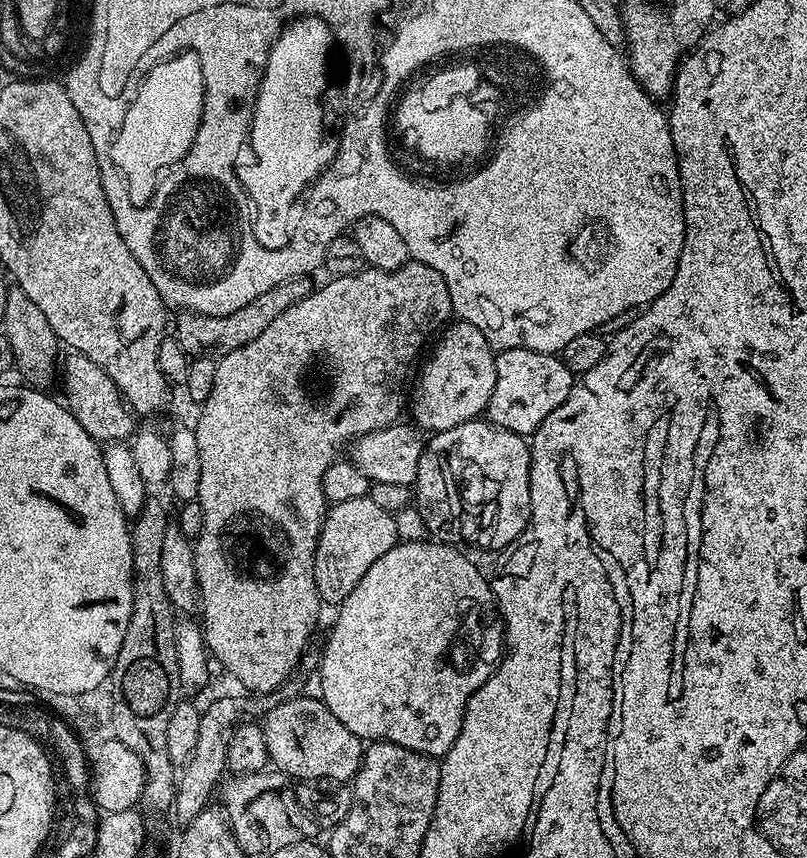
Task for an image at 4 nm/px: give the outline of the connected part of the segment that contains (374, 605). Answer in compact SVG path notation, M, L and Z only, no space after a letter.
M431 539L405 540L397 542L370 570L366 570L362 582L350 590L350 594L338 605L340 612L336 616L336 621L332 624L332 633L328 636L328 641L324 644L324 653L320 656L320 692L319 699L324 705L346 726L346 730L353 732L364 742L375 742L385 740L398 746L406 746L406 750L421 752L423 756L433 758L443 758L454 746L458 738L458 730L462 730L462 718L466 710L466 702L490 678L499 664L504 646L504 626L502 617L496 606L496 598L492 594L492 585L482 573L476 569L476 564L468 556L463 556L459 547L443 542L433 542Z

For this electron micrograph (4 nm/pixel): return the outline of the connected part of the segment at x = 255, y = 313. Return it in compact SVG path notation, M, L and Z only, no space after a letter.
M311 275L295 276L286 282L278 282L278 286L270 286L266 294L258 294L254 302L246 302L246 306L242 306L242 310L234 310L234 314L207 316L187 310L177 311L174 316L174 328L176 324L174 339L192 358L198 356L219 358L230 354L230 350L238 350L246 346L246 342L254 342L254 338L258 338L258 334L262 334L262 330L266 330L266 326L270 326L270 322L274 322L278 314L282 314L290 306L309 296L314 290L312 279Z

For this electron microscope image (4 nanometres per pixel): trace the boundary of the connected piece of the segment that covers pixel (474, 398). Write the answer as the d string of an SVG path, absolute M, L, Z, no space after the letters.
M457 319L439 333L431 348L427 353L428 361L419 365L416 389L410 392L410 412L412 408L415 427L433 434L468 425L471 420L483 417L488 410L490 394L494 394L497 357L486 334L482 334L478 326Z

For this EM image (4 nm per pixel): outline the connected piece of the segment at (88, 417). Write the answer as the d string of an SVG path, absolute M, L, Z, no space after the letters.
M69 351L62 360L62 376L64 372L64 396L63 403L78 418L78 426L90 434L101 445L107 446L117 442L124 442L137 431L134 413L127 404L124 403L123 396L114 386L110 374L98 366L98 362L90 362L81 352Z

